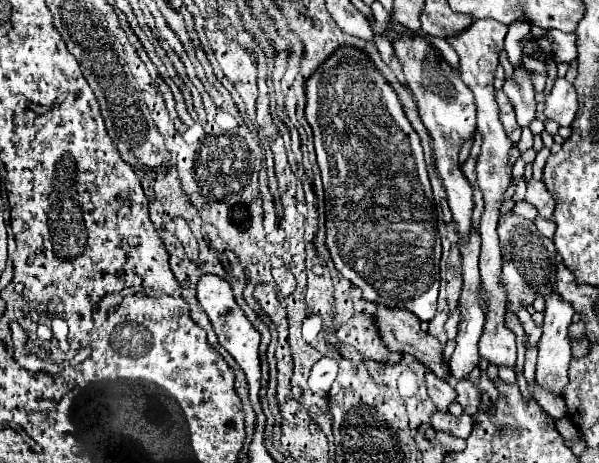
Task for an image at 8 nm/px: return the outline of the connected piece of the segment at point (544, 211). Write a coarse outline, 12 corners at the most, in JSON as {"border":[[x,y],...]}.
{"border":[[530,180],[526,200],[552,218],[556,202],[544,182]]}

